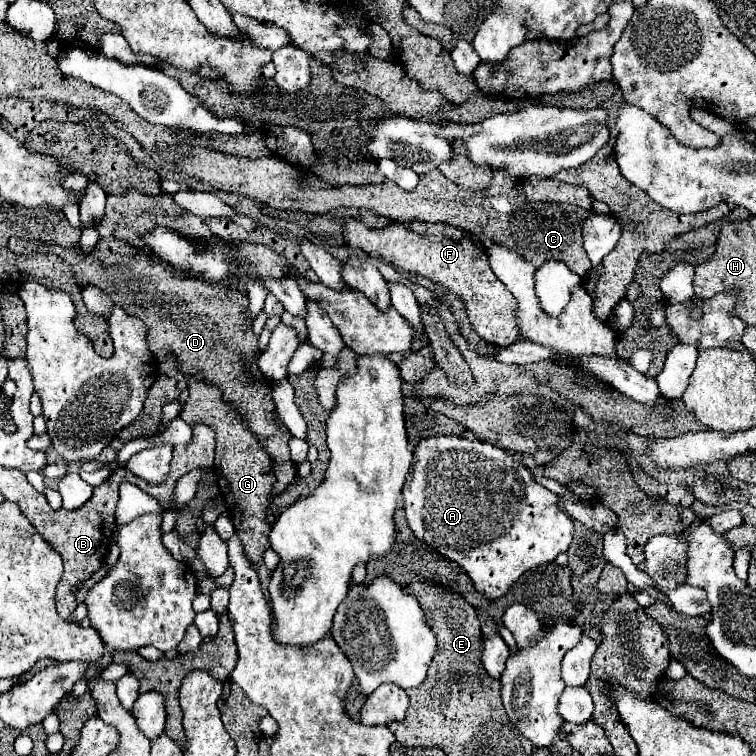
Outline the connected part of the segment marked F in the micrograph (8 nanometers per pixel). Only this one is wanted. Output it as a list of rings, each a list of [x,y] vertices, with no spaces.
[[[346,218],[344,244],[350,248],[362,248],[368,254],[378,254],[390,266],[404,272],[416,272],[458,296],[464,302],[472,330],[488,344],[510,346],[516,342],[518,330],[512,322],[514,296],[510,296],[508,288],[494,276],[486,250],[470,232],[444,222],[418,220],[392,222],[384,228],[368,228],[358,218]]]

